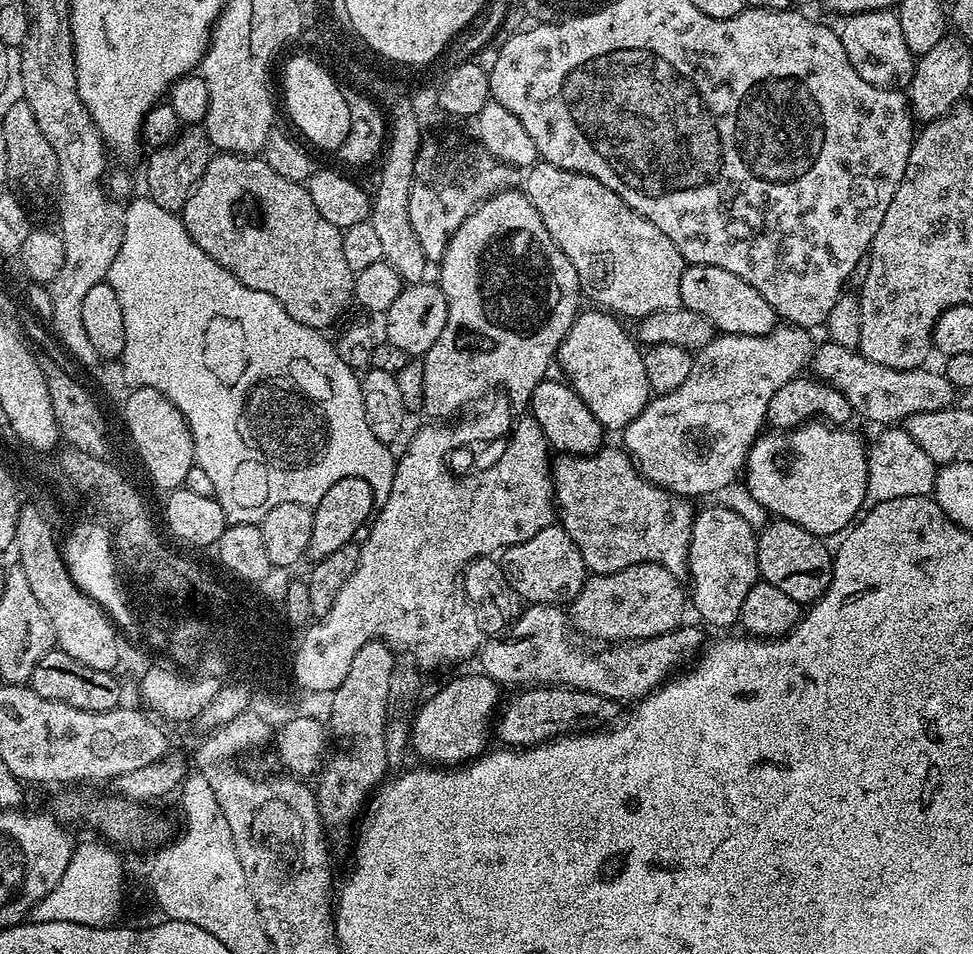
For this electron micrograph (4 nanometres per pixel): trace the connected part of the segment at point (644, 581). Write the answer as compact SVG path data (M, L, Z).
M635 564L626 566L609 576L592 574L587 577L582 590L570 604L570 620L577 633L585 632L600 642L635 642L649 640L681 627L680 615L686 608L686 592L680 589L681 581L670 570L657 564Z

